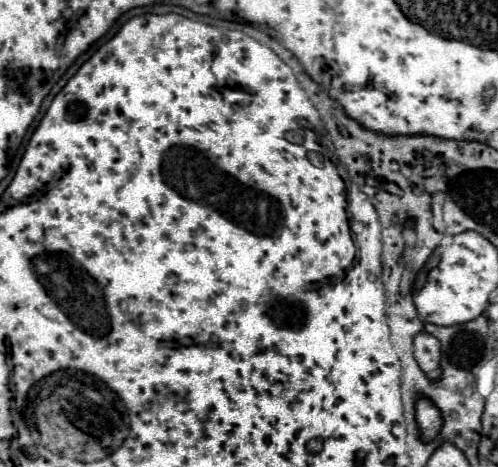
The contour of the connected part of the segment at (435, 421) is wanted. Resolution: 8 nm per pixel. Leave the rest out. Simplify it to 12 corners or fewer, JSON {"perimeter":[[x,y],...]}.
{"perimeter":[[418,398],[416,420],[422,440],[432,440],[442,426],[430,400]]}

